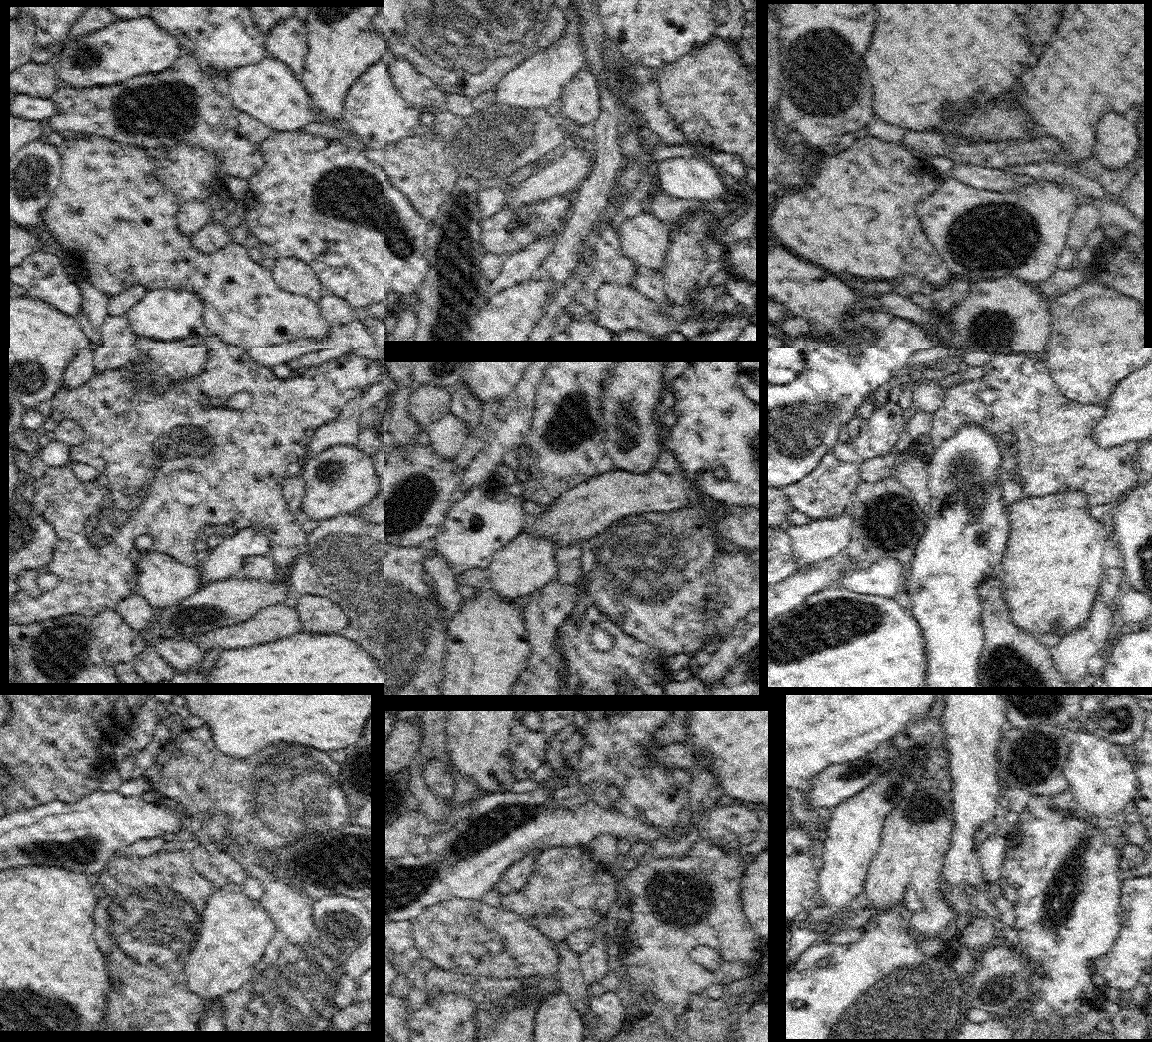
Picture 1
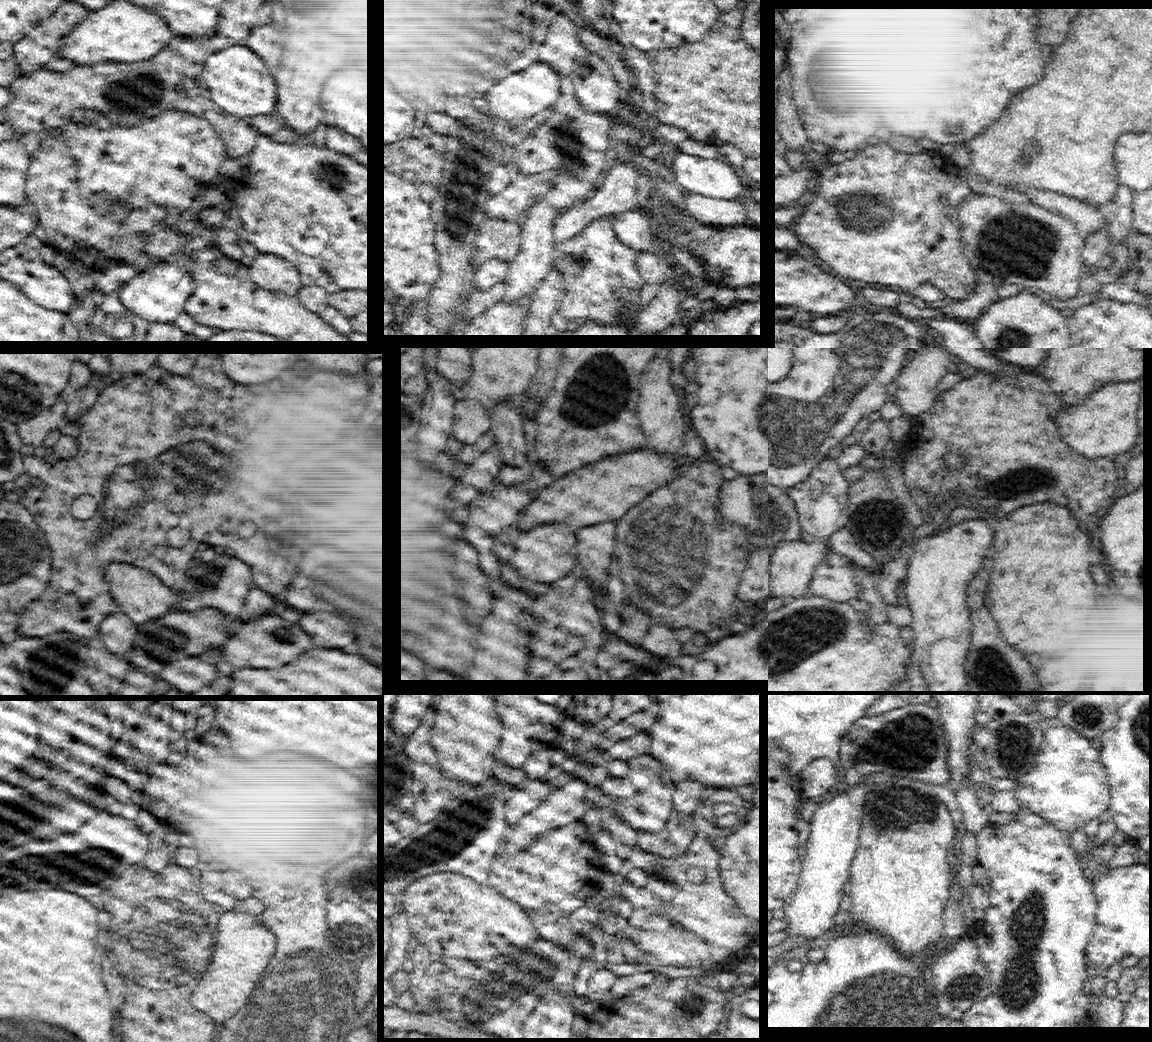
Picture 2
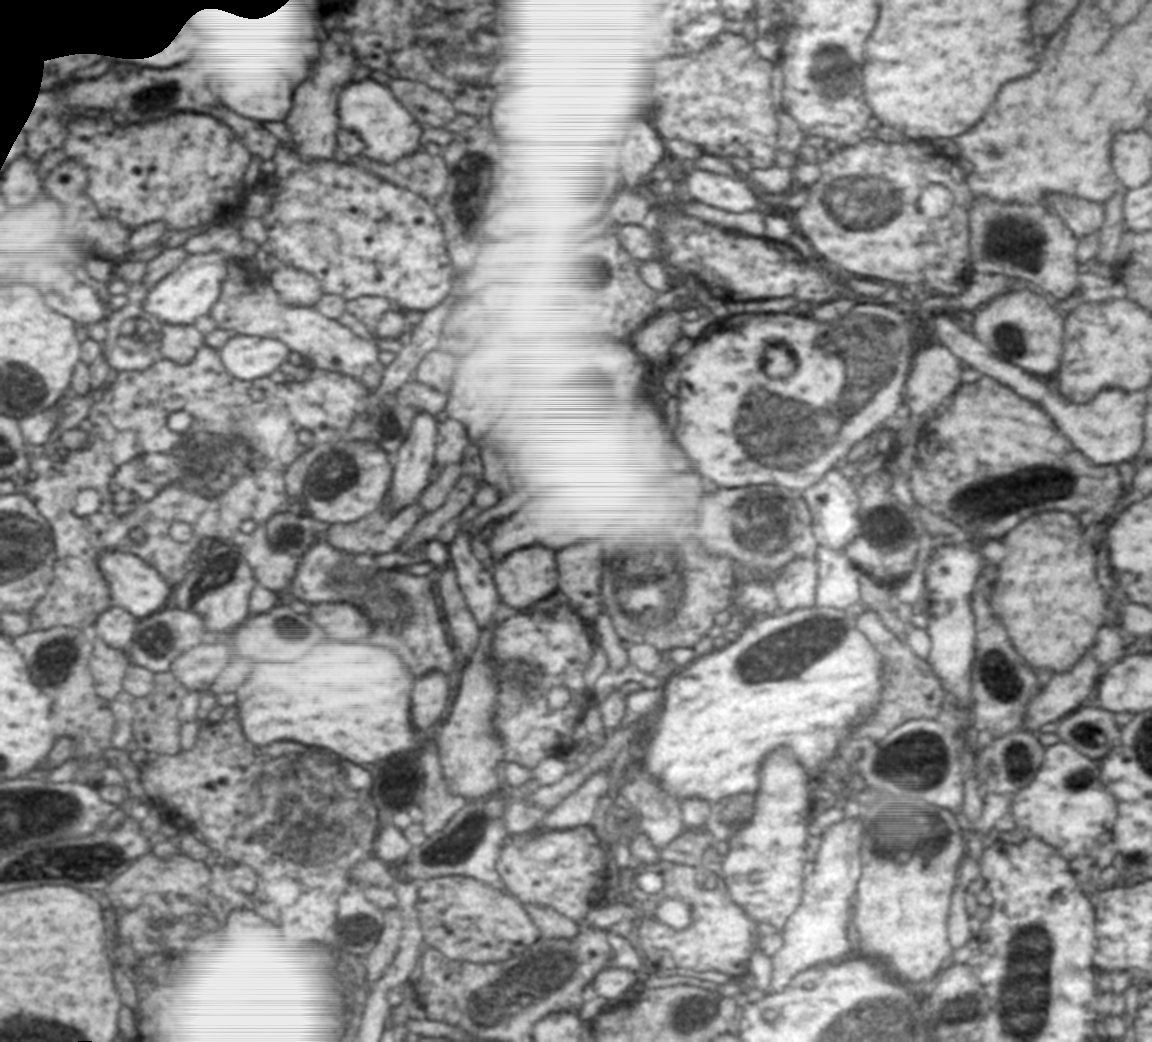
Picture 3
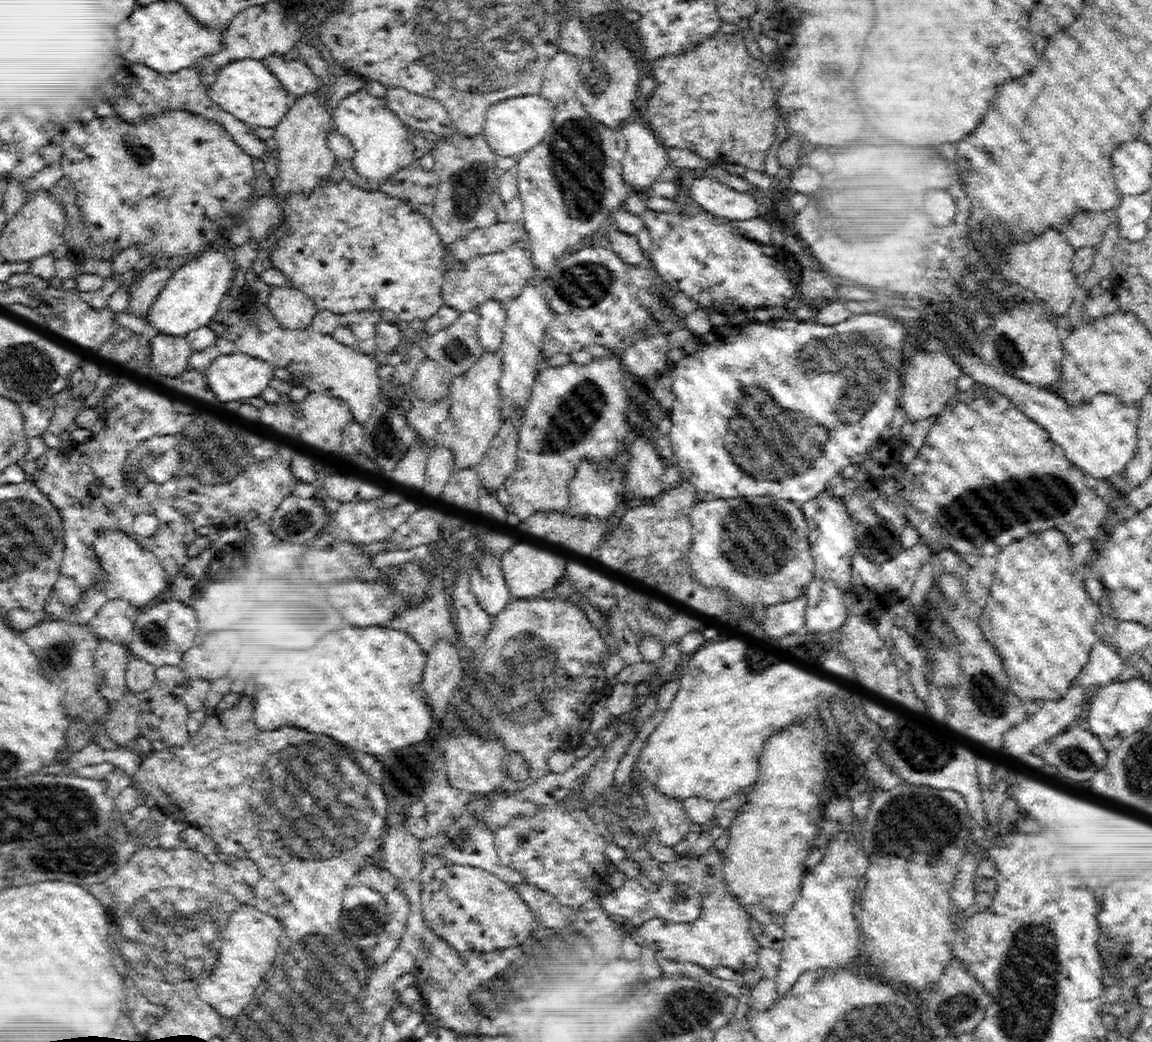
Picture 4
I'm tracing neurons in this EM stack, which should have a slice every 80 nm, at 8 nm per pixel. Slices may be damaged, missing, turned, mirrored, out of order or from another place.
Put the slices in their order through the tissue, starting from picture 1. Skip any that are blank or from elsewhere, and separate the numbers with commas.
1, 2, 3, 4

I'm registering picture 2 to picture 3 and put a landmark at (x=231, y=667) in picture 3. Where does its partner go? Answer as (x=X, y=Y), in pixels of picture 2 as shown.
(x=228, y=673)

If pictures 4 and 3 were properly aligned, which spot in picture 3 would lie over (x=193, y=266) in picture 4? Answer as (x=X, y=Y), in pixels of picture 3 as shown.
(x=198, y=254)

